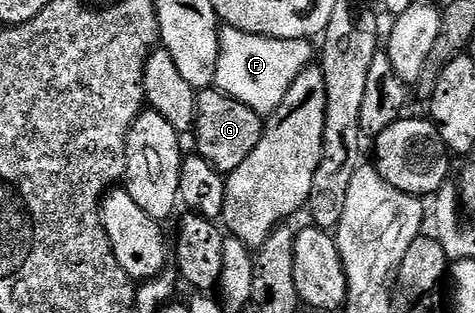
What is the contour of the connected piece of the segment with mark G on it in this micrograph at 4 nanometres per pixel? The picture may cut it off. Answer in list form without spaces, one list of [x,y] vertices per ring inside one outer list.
[[[216,89],[198,90],[195,100],[196,110],[191,135],[197,138],[196,154],[202,155],[216,171],[228,173],[239,169],[239,165],[243,165],[243,161],[251,157],[251,149],[259,145],[262,116],[256,115],[247,105],[235,101],[229,95],[222,95]]]

